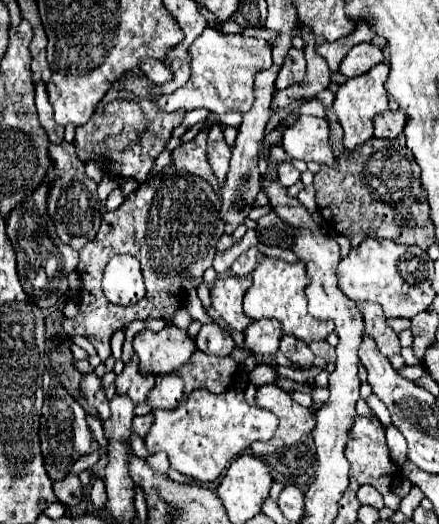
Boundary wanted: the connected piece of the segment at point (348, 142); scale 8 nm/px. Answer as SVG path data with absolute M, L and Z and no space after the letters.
M379 63L377 67L373 67L371 71L367 71L365 75L347 79L339 91L337 91L337 99L333 103L335 115L343 127L343 145L347 149L355 149L357 145L365 143L369 137L373 137L373 117L381 111L387 111L387 103L389 103L389 95L385 91L385 81L389 75L389 67L385 63Z

